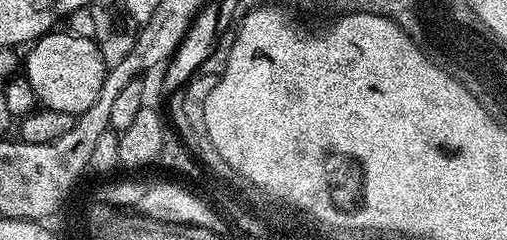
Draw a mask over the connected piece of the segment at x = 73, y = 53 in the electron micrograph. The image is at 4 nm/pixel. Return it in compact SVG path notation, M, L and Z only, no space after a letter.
M51 31L29 46L30 54L24 57L24 76L28 83L32 83L32 91L36 91L39 102L45 108L77 115L96 103L96 95L100 95L108 61L102 58L103 50L97 41L77 37L67 31L58 32Z

